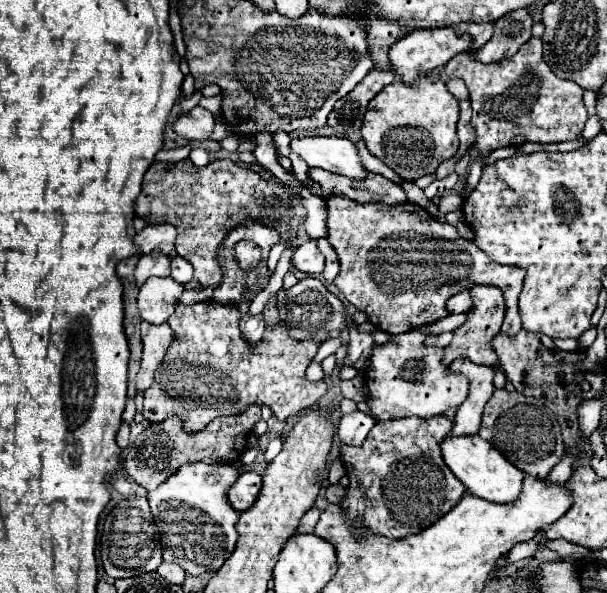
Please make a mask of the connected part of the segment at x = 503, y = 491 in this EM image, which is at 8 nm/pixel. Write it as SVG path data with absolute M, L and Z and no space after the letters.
M461 435L461 437L445 437L441 443L441 453L445 465L455 473L455 477L467 487L469 493L483 497L493 503L513 503L521 493L523 471L515 469L491 443L481 439L479 435Z

